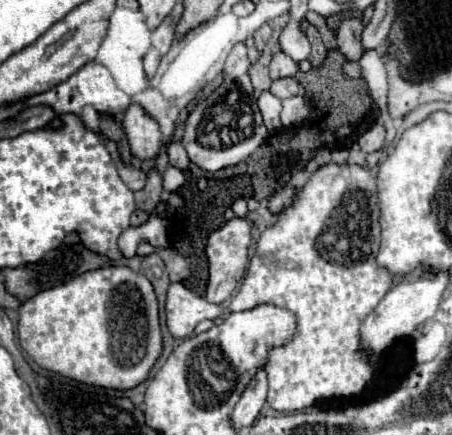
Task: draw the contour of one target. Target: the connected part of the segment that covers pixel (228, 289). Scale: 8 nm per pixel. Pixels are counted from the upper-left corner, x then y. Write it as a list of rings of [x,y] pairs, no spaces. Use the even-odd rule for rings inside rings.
[[[232,218],[228,220],[220,230],[212,232],[206,244],[206,256],[208,256],[208,288],[206,288],[206,300],[220,304],[226,298],[232,296],[236,290],[236,284],[242,280],[246,268],[248,268],[248,248],[252,242],[252,224],[246,218]]]

